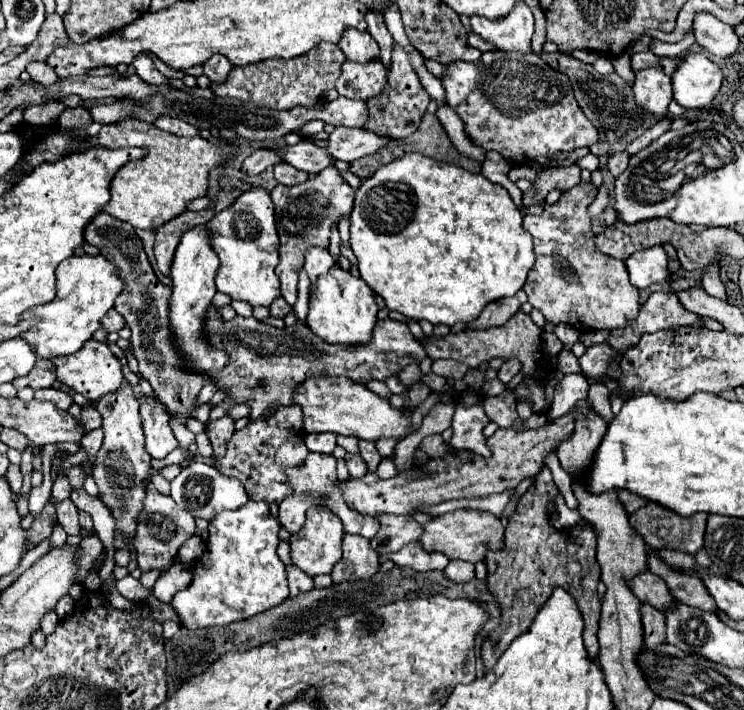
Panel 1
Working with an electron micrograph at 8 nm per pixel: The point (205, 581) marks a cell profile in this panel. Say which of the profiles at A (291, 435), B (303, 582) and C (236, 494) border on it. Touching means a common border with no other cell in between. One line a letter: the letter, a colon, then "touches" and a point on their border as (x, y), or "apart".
A: touches (260, 500)
B: touches (287, 580)
C: touches (229, 510)

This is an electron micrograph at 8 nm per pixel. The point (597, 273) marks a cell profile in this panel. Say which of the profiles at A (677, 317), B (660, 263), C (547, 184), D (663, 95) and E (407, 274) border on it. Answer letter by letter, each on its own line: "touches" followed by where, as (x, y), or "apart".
A: touches (630, 322)
B: touches (629, 277)
C: touches (572, 187)
D: apart
E: touches (533, 248)

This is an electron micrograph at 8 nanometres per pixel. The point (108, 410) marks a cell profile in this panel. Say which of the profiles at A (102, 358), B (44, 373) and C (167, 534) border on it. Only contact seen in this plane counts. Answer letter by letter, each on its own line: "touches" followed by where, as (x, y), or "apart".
A: touches (110, 392)
B: apart
C: touches (140, 515)

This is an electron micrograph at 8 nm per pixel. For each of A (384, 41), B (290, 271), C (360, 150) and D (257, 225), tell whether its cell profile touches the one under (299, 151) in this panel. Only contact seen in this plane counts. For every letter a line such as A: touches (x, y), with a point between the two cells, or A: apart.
A: apart
B: touches (320, 170)
C: touches (330, 154)
D: apart

